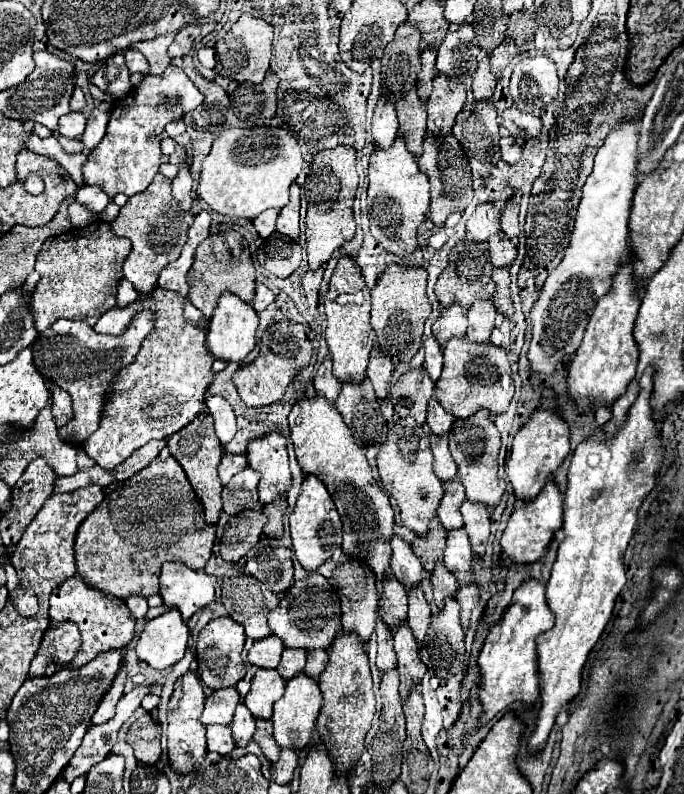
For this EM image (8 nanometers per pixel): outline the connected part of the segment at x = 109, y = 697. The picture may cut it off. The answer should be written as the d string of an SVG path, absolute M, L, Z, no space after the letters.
M122 660L122 666L120 666L120 670L118 670L118 674L116 674L110 690L106 692L106 696L104 696L102 702L98 704L98 710L96 710L94 716L92 716L92 724L94 724L94 726L106 724L106 722L114 716L116 704L118 704L118 700L120 700L122 694L124 694L124 684L126 684L126 678L128 678L128 670L126 670L124 664L126 664L126 662Z

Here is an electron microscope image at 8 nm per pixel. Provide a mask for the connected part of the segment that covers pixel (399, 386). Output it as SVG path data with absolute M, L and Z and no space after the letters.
M424 366L410 368L390 388L390 396L400 414L410 414L416 422L426 422L426 406L432 398L434 382L430 380Z

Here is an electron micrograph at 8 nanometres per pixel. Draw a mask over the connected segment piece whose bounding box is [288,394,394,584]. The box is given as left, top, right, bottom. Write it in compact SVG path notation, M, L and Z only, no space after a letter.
M298 396L288 414L288 422L298 464L306 474L322 478L340 512L344 524L344 552L360 558L364 564L370 564L370 568L376 572L378 584L382 584L386 580L386 568L390 566L390 536L394 532L394 514L388 494L380 490L372 478L370 464L360 444L354 442L352 432L344 424L338 408L332 406L324 396Z

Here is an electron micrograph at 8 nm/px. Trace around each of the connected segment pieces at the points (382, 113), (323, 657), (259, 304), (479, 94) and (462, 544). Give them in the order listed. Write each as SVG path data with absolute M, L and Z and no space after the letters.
M380 98L376 104L374 120L372 120L372 136L378 148L390 148L396 134L398 134L396 106L388 98Z
M322 648L310 650L310 652L308 652L308 660L306 660L304 672L306 672L310 678L318 680L318 676L322 674L322 670L324 670L324 666L326 666L326 660L328 660L326 650L322 650Z
M256 284L256 296L254 296L254 300L252 300L254 310L256 310L256 312L264 310L272 300L274 300L272 290L270 290L270 288L266 288L264 284Z
M486 54L472 76L472 92L476 100L490 100L496 88L496 76L490 72L490 56Z
M452 530L446 538L444 564L458 582L472 582L472 548L464 530Z

